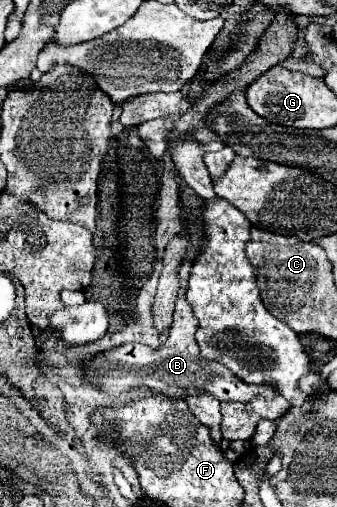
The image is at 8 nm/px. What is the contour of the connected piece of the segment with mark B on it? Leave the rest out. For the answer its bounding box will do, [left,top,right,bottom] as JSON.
[86,291,276,401]

